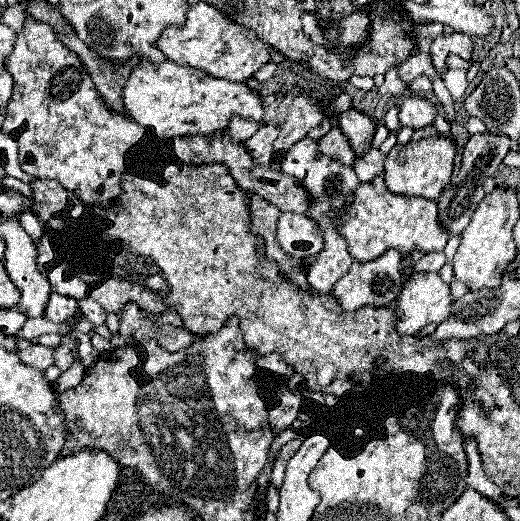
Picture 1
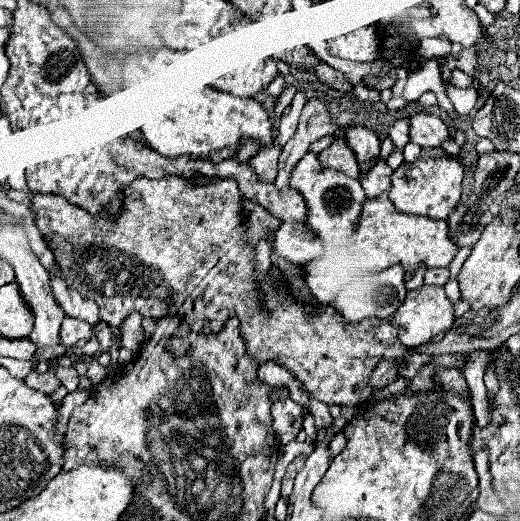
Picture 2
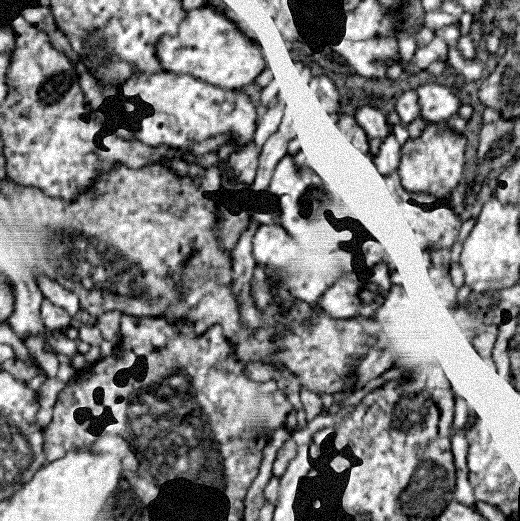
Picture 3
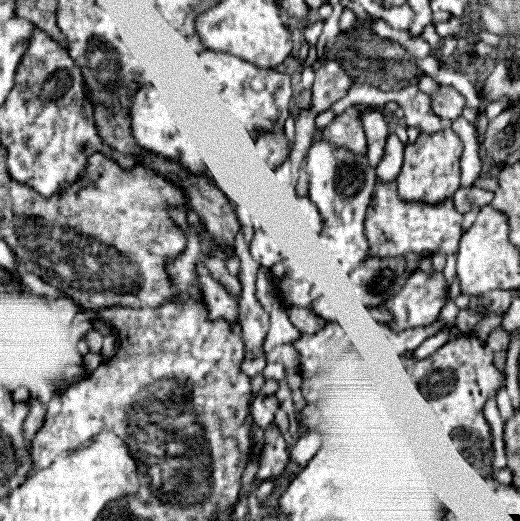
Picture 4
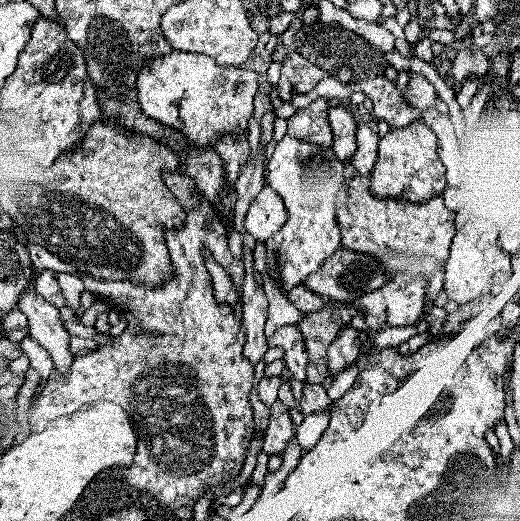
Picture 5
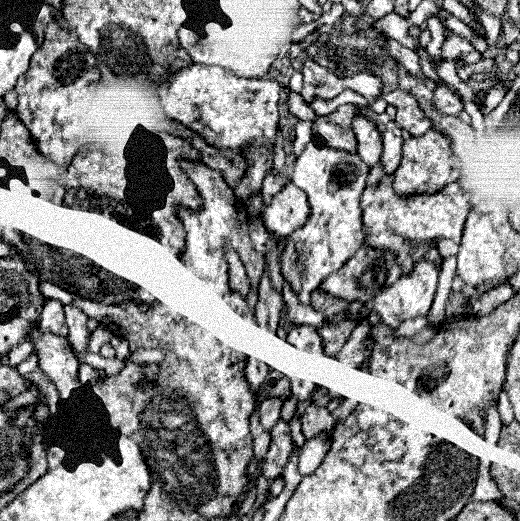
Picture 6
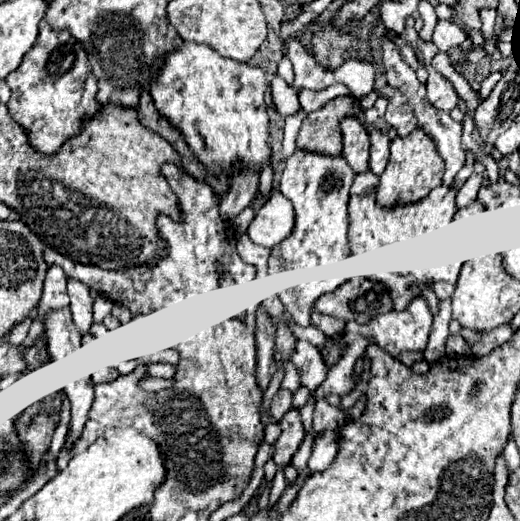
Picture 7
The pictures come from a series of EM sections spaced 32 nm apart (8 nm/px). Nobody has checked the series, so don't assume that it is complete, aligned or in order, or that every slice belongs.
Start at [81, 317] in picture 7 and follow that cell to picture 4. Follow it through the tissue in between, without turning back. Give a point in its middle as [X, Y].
[64, 308]

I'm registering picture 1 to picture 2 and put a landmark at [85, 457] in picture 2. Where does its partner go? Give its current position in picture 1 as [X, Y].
[79, 441]

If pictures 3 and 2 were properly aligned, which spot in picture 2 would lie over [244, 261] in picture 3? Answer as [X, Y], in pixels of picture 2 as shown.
[262, 257]

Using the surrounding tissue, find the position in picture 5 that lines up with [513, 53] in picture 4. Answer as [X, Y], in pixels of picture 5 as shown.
[472, 39]

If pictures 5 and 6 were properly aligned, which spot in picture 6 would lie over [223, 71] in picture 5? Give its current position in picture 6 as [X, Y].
[244, 81]

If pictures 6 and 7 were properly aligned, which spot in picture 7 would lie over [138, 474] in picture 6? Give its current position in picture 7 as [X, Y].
[148, 466]

